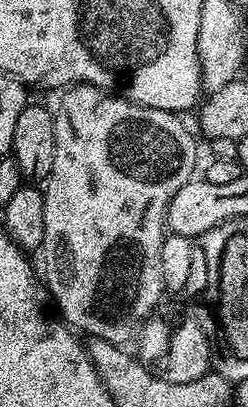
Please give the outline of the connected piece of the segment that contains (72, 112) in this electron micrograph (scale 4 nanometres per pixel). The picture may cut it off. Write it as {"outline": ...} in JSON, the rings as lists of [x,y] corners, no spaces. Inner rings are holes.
{"outline":[[[83,84],[71,86],[63,90],[61,97],[64,98],[61,99],[60,106],[55,106],[54,109],[54,116],[56,118],[56,122],[54,123],[54,167],[50,171],[48,180],[42,189],[45,201],[45,237],[42,244],[42,252],[44,251],[44,273],[42,269],[42,281],[46,286],[47,292],[50,294],[51,300],[53,297],[53,299],[56,300],[57,307],[60,308],[61,314],[59,313],[59,316],[63,318],[73,330],[79,331],[81,334],[88,333],[87,336],[89,338],[101,337],[107,341],[128,343],[124,341],[130,340],[135,333],[137,336],[142,323],[147,321],[148,318],[152,316],[157,306],[159,306],[156,304],[159,303],[160,296],[165,296],[166,290],[164,287],[164,276],[162,275],[162,259],[160,258],[160,248],[162,247],[162,243],[166,236],[166,222],[164,216],[168,210],[168,201],[174,199],[174,195],[178,195],[178,187],[182,187],[187,181],[193,180],[195,173],[192,172],[196,169],[196,141],[192,138],[191,131],[180,122],[181,118],[177,116],[177,114],[167,113],[164,109],[155,109],[154,107],[146,107],[145,105],[135,105],[134,102],[128,100],[128,98],[123,95],[113,95],[111,92],[96,88],[94,85]]]}

